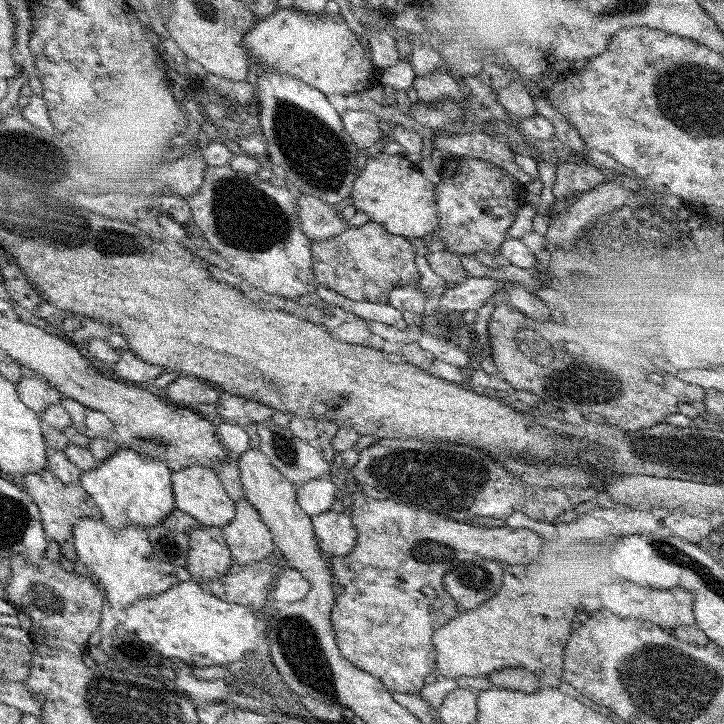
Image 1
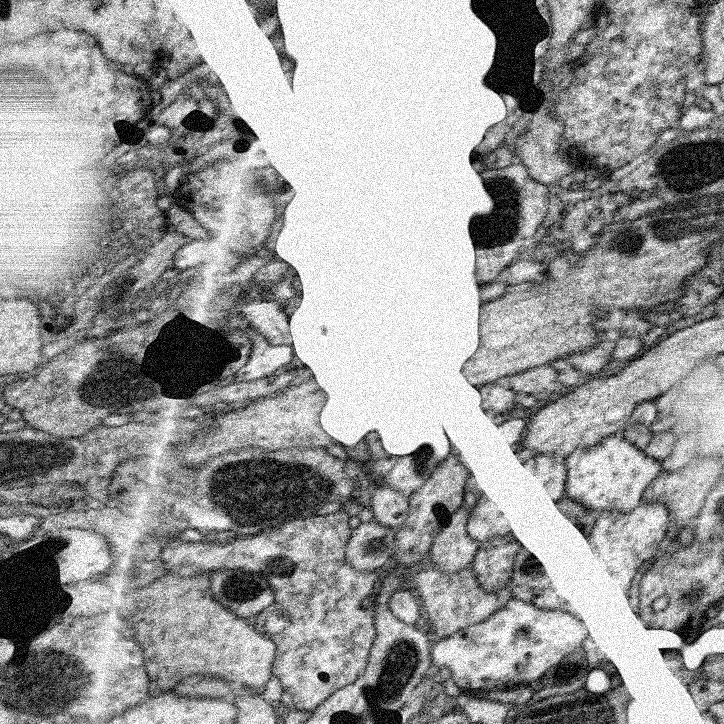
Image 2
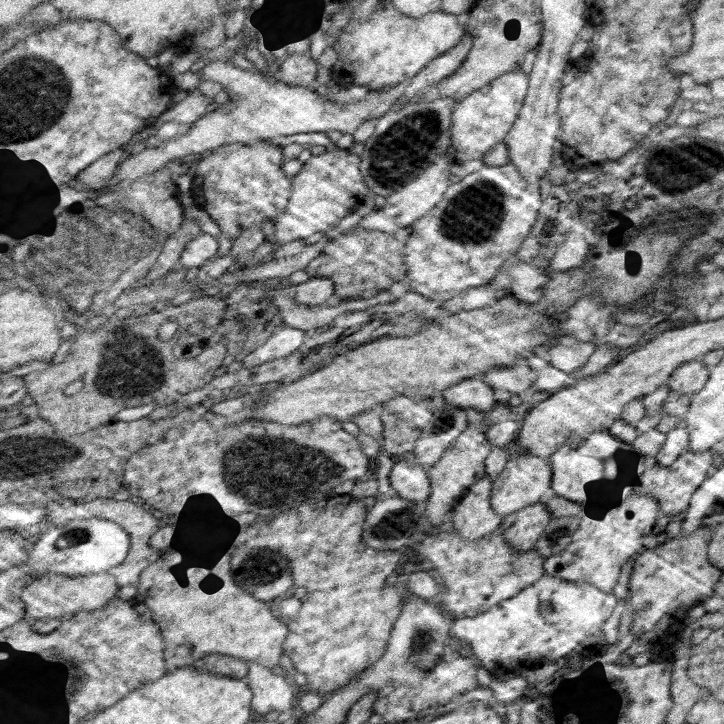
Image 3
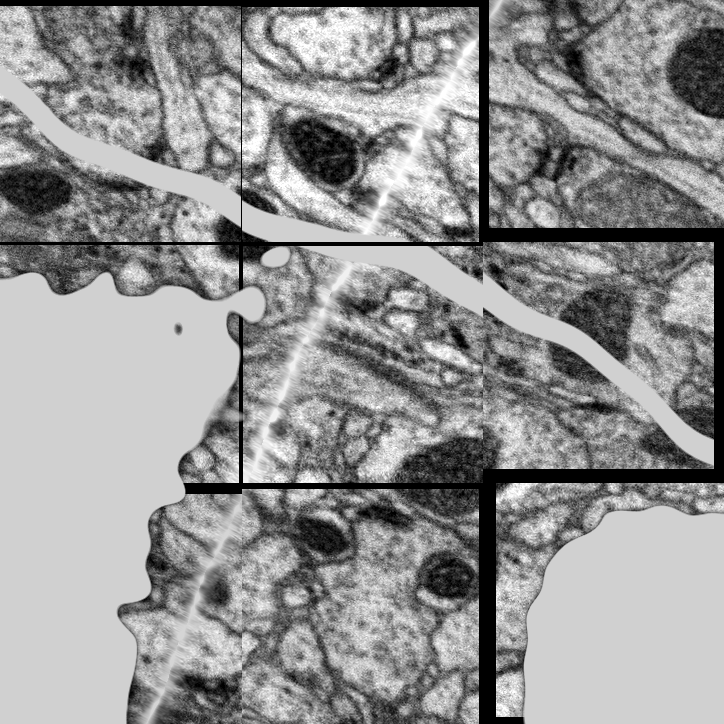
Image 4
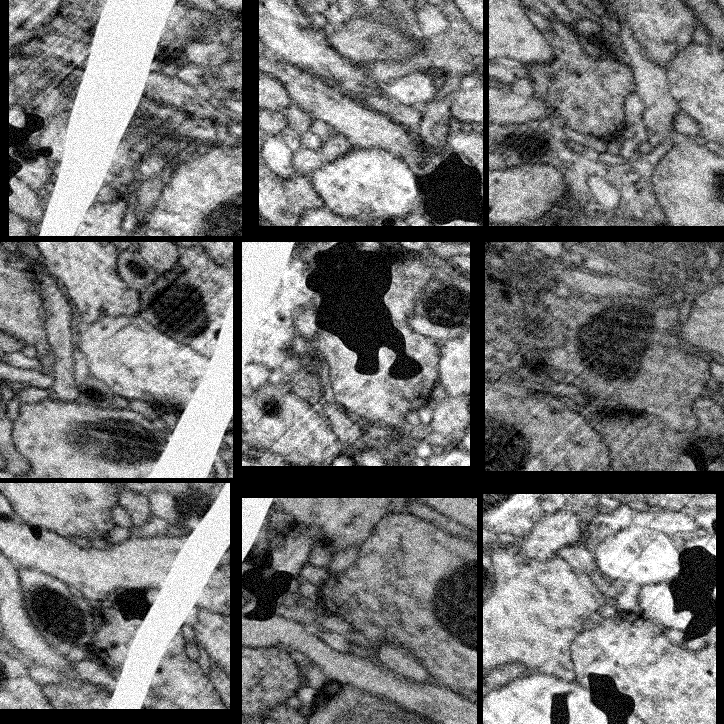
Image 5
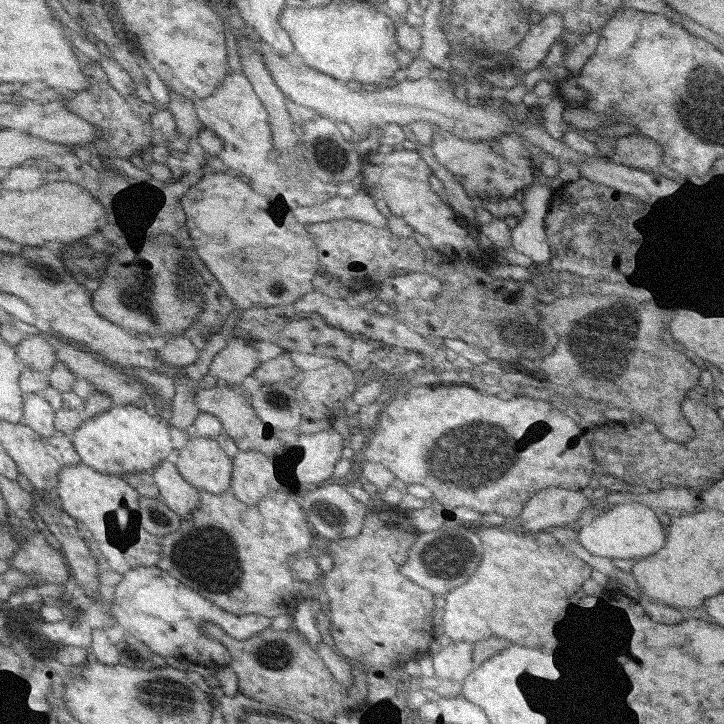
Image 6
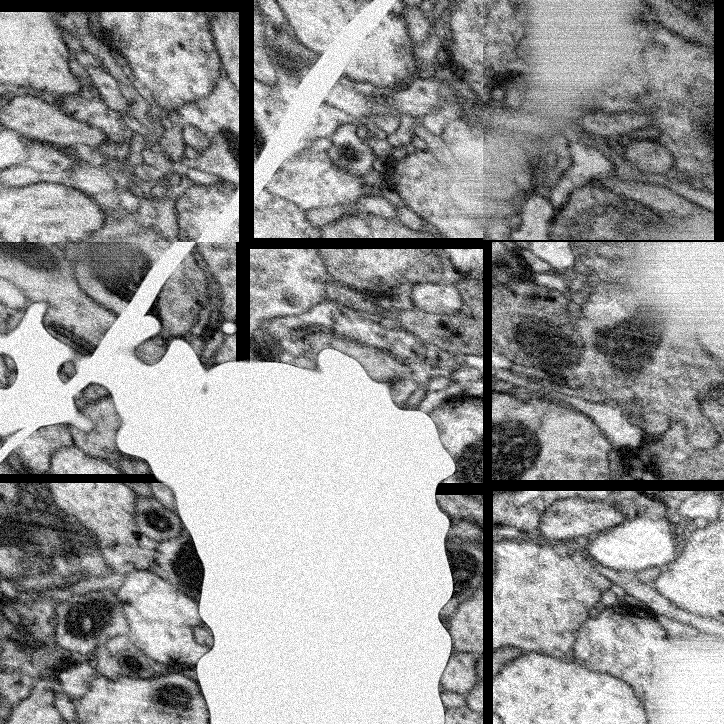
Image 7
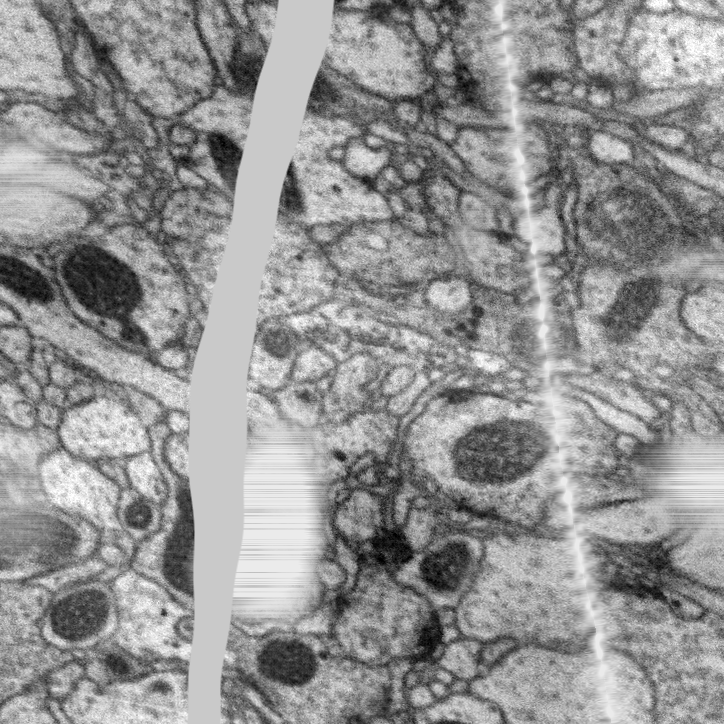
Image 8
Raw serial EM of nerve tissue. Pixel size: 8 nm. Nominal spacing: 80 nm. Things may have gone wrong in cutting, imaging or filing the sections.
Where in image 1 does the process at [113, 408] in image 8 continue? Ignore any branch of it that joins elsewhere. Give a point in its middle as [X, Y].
[131, 489]

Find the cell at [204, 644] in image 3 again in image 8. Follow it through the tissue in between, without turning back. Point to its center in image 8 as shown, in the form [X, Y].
[538, 590]

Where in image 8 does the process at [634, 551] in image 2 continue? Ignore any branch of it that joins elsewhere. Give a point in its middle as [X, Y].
[77, 487]

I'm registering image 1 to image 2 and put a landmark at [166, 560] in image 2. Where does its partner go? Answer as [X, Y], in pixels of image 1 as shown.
[540, 544]

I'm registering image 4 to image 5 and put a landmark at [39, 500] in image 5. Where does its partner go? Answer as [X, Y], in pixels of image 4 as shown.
[325, 46]

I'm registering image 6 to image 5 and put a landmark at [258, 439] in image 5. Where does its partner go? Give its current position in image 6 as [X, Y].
[258, 691]

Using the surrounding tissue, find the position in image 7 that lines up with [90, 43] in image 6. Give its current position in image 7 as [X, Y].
[73, 42]

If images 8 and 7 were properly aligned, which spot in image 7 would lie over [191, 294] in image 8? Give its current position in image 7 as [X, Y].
[211, 283]

